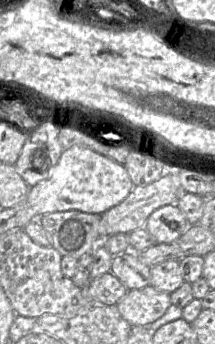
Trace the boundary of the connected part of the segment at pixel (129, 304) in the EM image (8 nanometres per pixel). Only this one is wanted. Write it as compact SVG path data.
M151 284L140 289L130 289L115 308L126 321L138 326L149 326L162 317L172 304L170 294Z

